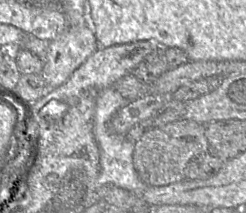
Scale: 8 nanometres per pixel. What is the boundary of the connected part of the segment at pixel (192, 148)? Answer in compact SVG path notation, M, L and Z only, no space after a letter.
M183 118L148 128L135 143L133 165L140 179L148 186L167 186L182 181L188 162L194 156L207 152L207 149L204 125Z

